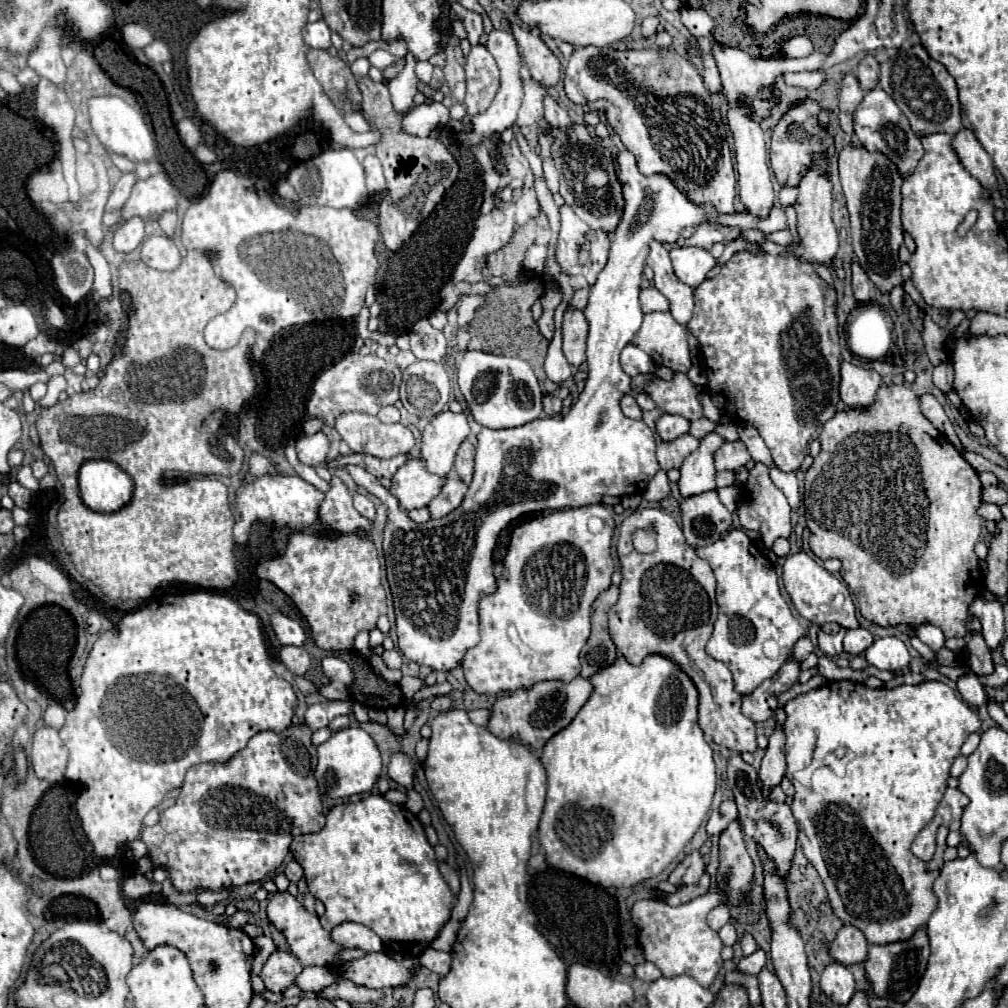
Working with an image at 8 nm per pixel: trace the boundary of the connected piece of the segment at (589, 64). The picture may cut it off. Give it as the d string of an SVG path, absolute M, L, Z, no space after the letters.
M575 48L565 72L565 82L575 82L575 86L583 92L587 102L609 100L615 108L619 108L617 120L607 120L607 124L621 138L625 148L637 158L639 172L663 174L675 180L675 186L681 192L687 192L689 200L695 204L713 206L719 214L733 212L735 198L735 174L731 152L727 144L727 130L721 122L721 114L713 108L713 100L709 90L703 84L697 68L685 58L669 50L615 50L615 48Z

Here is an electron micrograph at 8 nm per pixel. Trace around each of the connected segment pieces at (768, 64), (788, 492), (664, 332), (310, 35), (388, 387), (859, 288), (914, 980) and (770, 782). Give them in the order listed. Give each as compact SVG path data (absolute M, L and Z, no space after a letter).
M713 42L713 58L719 66L719 74L721 74L721 82L723 82L723 94L727 98L729 104L739 104L743 108L747 108L751 112L751 116L755 116L753 110L753 102L757 100L761 90L771 92L777 84L777 78L781 76L783 68L801 68L803 60L765 60L765 58L751 58L747 52L739 50L739 48L727 48L721 44Z
M778 468L769 469L773 483L783 492L790 504L792 511L800 505L799 484L794 472L781 472Z
M669 312L645 314L633 344L645 350L657 366L667 366L673 372L689 372L691 368L687 330Z
M317 20L317 22L307 22L305 30L303 30L303 40L307 46L311 48L321 48L321 50L327 50L331 46L331 38L329 38L331 30L329 26L323 22L323 20Z
M347 354L341 362L327 368L313 384L313 394L307 402L309 416L321 416L325 424L333 426L333 420L341 412L359 410L367 414L377 414L383 406L395 404L399 400L401 368L393 362L379 358L377 354Z
M853 262L851 270L853 270L853 294L855 294L855 300L859 304L867 304L871 300L871 288L873 288L873 284L867 278L865 270L857 262Z
M923 928L917 930L915 936L905 942L895 942L895 944L887 944L887 946L871 944L869 956L865 960L865 972L871 982L871 990L879 998L905 1004L915 994L915 988L919 986L919 980L927 966L927 958L929 958L929 940L927 940L927 934Z
M777 724L773 734L769 736L769 746L765 750L765 758L761 762L759 778L763 782L763 794L767 796L773 786L777 786L785 776L785 732L783 726Z

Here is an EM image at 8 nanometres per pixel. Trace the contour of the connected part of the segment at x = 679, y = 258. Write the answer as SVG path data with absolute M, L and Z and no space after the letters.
M683 246L683 248L671 248L671 260L673 260L673 270L675 276L695 288L701 284L707 276L709 270L715 268L717 260L703 248L695 246Z

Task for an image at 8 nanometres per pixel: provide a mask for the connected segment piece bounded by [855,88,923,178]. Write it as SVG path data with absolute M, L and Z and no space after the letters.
M881 88L869 90L863 102L859 104L859 108L855 110L855 136L857 136L857 144L863 144L863 148L867 148L869 152L883 152L899 168L899 174L903 178L911 176L911 172L917 168L919 160L923 158L921 140L913 134L907 118L897 108L893 98L885 94Z

